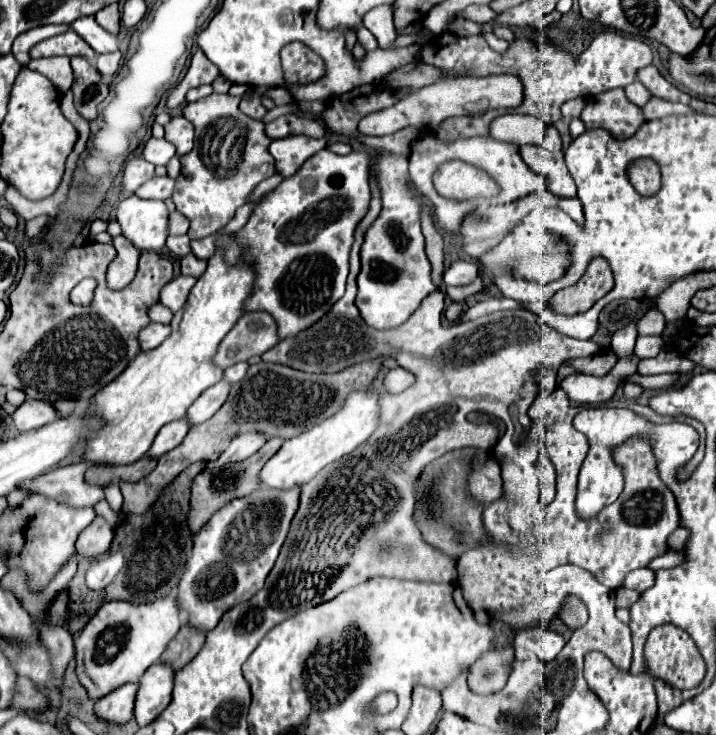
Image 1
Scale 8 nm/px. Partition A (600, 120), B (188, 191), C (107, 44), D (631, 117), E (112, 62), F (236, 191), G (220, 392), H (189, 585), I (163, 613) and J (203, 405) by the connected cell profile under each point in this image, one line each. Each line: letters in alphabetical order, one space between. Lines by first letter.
A D
B F
C
E
G J
H
I

